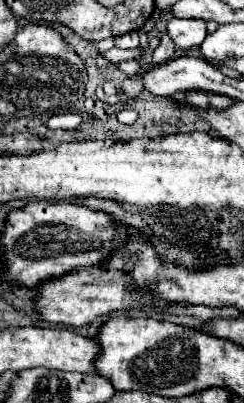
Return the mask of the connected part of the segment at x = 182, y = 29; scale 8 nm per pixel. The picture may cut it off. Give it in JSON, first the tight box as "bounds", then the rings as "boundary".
{"bounds":[167,19,207,49],"boundary":[[[171,19],[167,23],[167,33],[177,49],[199,47],[207,37],[207,23],[201,19]]]}

